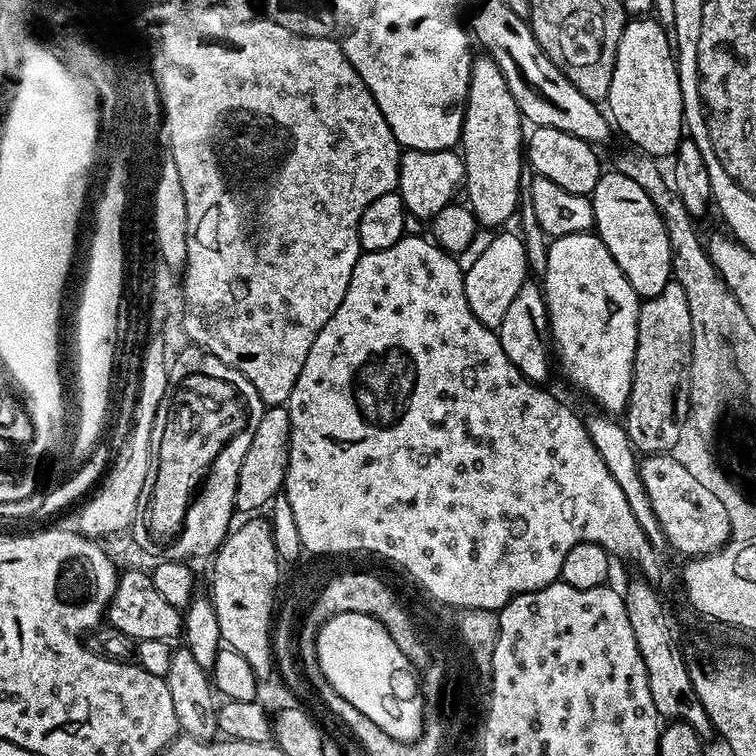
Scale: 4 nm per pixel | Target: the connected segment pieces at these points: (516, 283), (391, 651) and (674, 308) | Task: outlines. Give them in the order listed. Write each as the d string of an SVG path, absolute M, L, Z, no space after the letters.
M500 230L493 235L490 246L482 250L474 266L464 273L464 293L466 302L470 302L470 310L474 310L474 318L478 318L482 326L493 330L499 329L502 318L506 318L510 302L514 302L514 294L518 294L530 276L523 239L515 231L504 231L508 230Z
M353 612L338 614L337 616L330 617L321 624L317 634L316 644L317 658L320 663L319 675L324 676L330 686L332 686L338 694L346 698L346 700L350 702L350 705L354 706L355 710L360 710L362 714L366 714L366 717L370 718L379 729L384 730L386 734L397 739L398 742L411 745L420 739L420 735L423 734L423 708L425 699L422 695L422 680L421 677L420 680L416 677L417 669L408 661L406 654L402 654L402 650L398 648L398 642L394 642L394 638L390 638L390 634L386 630L386 626L382 626L382 622L378 622L375 618L367 616L366 614L354 614Z
M674 279L662 286L659 294L647 297L641 303L638 314L638 336L632 363L632 385L630 398L622 413L622 423L630 438L632 447L640 454L653 452L671 453L672 447L680 440L680 415L690 400L686 387L688 370L692 367L692 331L690 330L690 305L686 302L686 293Z

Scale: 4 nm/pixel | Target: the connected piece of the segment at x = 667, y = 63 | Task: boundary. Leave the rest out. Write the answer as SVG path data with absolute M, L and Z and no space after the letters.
M632 18L625 23L616 47L606 108L618 132L645 156L671 157L680 145L686 132L680 70L673 41L655 18Z

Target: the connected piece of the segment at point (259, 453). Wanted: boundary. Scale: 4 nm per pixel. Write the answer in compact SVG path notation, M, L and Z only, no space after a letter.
M268 406L258 420L258 430L254 430L254 442L242 458L242 470L238 474L236 487L236 512L256 514L259 508L267 509L273 498L281 495L284 479L288 473L288 443L290 442L290 418L284 406Z

